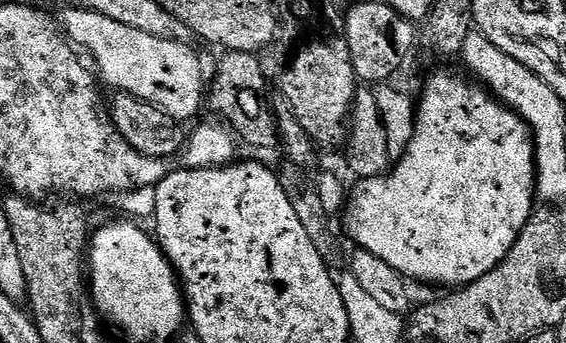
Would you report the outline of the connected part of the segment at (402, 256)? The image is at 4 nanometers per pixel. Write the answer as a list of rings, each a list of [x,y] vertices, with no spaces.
[[[435,74],[423,86],[423,95],[419,98],[419,111],[413,114],[413,129],[410,131],[407,145],[403,153],[398,155],[397,161],[388,169],[386,174],[377,178],[365,178],[356,181],[355,191],[350,191],[346,199],[345,209],[341,219],[347,225],[347,234],[360,250],[368,250],[373,256],[385,260],[385,264],[392,266],[404,279],[416,278],[419,282],[436,282],[443,288],[458,288],[468,286],[485,276],[493,268],[503,263],[503,257],[513,248],[513,244],[522,228],[533,213],[531,196],[537,190],[535,180],[535,144],[533,135],[526,122],[509,106],[503,105],[494,94],[488,92],[478,81],[466,82],[455,74]]]

